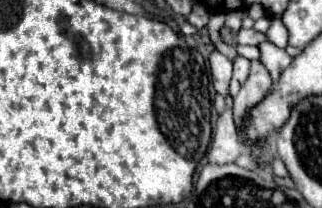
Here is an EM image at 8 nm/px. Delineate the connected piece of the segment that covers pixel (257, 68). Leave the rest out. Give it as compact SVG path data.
M253 60L247 80L241 84L239 94L233 98L233 116L237 126L241 126L243 116L249 112L249 108L259 104L265 98L265 94L271 92L271 88L273 80L269 76L269 70L259 60Z

